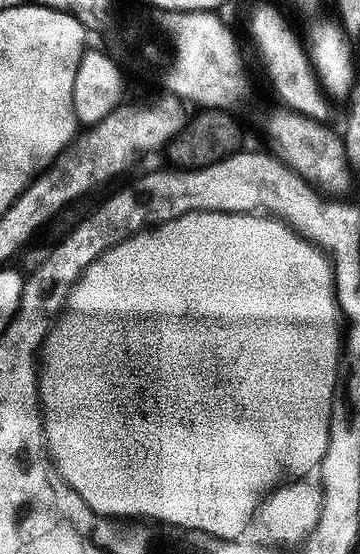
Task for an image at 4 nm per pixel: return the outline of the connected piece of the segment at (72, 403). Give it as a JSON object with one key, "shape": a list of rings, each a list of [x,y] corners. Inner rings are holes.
{"shape":[[[185,212],[185,213],[184,213],[184,214],[180,214],[180,215],[179,215],[179,216],[176,216],[176,217],[172,217],[172,218],[171,218],[171,219],[170,219],[170,220],[163,220],[163,221],[161,221],[161,222],[159,222],[159,223],[157,223],[157,224],[155,224],[155,225],[153,225],[153,226],[147,226],[147,227],[145,227],[145,228],[143,228],[143,229],[142,229],[142,231],[141,231],[141,232],[134,232],[134,233],[132,233],[132,235],[130,235],[130,236],[127,236],[127,237],[126,237],[126,239],[125,239],[125,240],[121,240],[121,241],[120,241],[120,243],[118,243],[118,244],[113,244],[113,246],[112,246],[112,247],[110,247],[110,248],[108,248],[108,249],[106,249],[106,250],[104,250],[104,251],[103,251],[103,252],[101,252],[101,254],[100,254],[100,255],[98,255],[98,257],[97,257],[97,258],[95,258],[95,259],[94,259],[94,261],[93,261],[93,262],[91,262],[91,264],[90,264],[90,265],[88,265],[88,267],[86,267],[86,269],[84,269],[84,270],[83,270],[83,271],[82,271],[82,273],[80,273],[80,274],[79,274],[79,275],[78,275],[78,280],[77,280],[77,281],[75,281],[75,283],[74,283],[74,284],[72,284],[72,285],[71,285],[71,286],[70,286],[70,292],[69,292],[69,294],[67,294],[67,295],[66,295],[66,302],[65,302],[65,305],[64,305],[64,307],[63,307],[63,309],[62,309],[62,311],[61,311],[61,313],[60,313],[60,315],[59,315],[59,316],[58,316],[58,317],[57,317],[57,319],[55,319],[55,320],[54,320],[54,321],[53,321],[53,324],[52,324],[52,327],[51,327],[51,328],[50,328],[50,329],[49,329],[49,331],[47,331],[47,333],[46,333],[46,339],[45,339],[45,340],[43,340],[43,341],[42,341],[42,343],[41,343],[41,345],[40,345],[40,363],[39,363],[39,364],[38,364],[38,402],[39,402],[39,405],[40,405],[40,411],[41,411],[41,413],[42,413],[42,435],[43,435],[43,436],[45,436],[45,437],[46,437],[46,450],[47,450],[47,452],[49,452],[49,454],[50,454],[50,459],[51,459],[51,460],[53,460],[53,462],[54,462],[54,467],[55,467],[55,468],[57,468],[57,469],[58,469],[58,472],[59,472],[59,474],[60,474],[60,475],[61,475],[61,476],[62,476],[62,477],[63,477],[63,478],[64,478],[64,482],[68,482],[68,486],[69,486],[69,487],[70,487],[70,488],[71,488],[71,489],[72,489],[72,490],[76,490],[76,494],[80,494],[80,498],[84,498],[84,502],[85,502],[85,503],[86,503],[86,505],[87,505],[87,506],[89,506],[89,508],[91,508],[91,509],[93,509],[93,511],[94,511],[94,512],[97,512],[97,513],[98,513],[98,514],[99,514],[99,515],[102,515],[102,516],[105,516],[105,517],[108,517],[108,518],[142,518],[142,517],[138,517],[138,516],[151,516],[151,518],[152,518],[152,519],[154,519],[154,520],[162,520],[162,521],[158,521],[158,522],[163,522],[163,523],[164,523],[164,524],[165,524],[165,525],[168,525],[168,526],[177,526],[177,527],[180,527],[180,528],[195,528],[195,529],[196,529],[196,530],[213,530],[213,532],[218,532],[218,533],[225,533],[225,534],[226,534],[226,536],[234,536],[234,534],[235,534],[235,533],[238,533],[238,531],[240,531],[240,530],[244,530],[244,529],[245,529],[245,528],[249,528],[249,527],[251,527],[251,524],[252,524],[252,521],[253,521],[253,520],[254,520],[254,519],[255,519],[255,517],[254,517],[254,512],[255,512],[255,511],[256,511],[256,510],[257,510],[257,508],[258,508],[258,506],[259,506],[259,504],[260,504],[260,503],[262,503],[262,501],[263,501],[263,500],[264,500],[264,499],[265,499],[265,497],[266,497],[266,496],[267,496],[267,495],[269,495],[269,493],[270,493],[270,492],[273,492],[273,491],[274,491],[274,489],[275,489],[275,488],[276,488],[276,487],[278,487],[278,485],[281,485],[281,484],[282,484],[282,483],[283,483],[283,482],[286,482],[286,481],[289,481],[289,480],[288,480],[288,478],[289,478],[289,476],[302,476],[302,477],[298,477],[298,478],[306,478],[306,475],[308,475],[308,474],[309,474],[309,472],[310,472],[310,471],[312,471],[312,470],[313,470],[313,468],[314,468],[314,471],[315,471],[315,469],[317,469],[317,468],[318,468],[318,467],[319,467],[319,465],[321,465],[321,463],[322,463],[322,459],[323,459],[323,458],[324,458],[324,450],[326,450],[326,449],[327,449],[327,448],[328,448],[328,434],[329,434],[329,433],[330,433],[330,415],[331,415],[331,414],[332,414],[332,402],[333,402],[333,401],[334,401],[334,389],[335,389],[335,388],[337,388],[337,387],[338,387],[338,361],[339,361],[339,359],[340,359],[340,353],[341,353],[341,351],[342,351],[342,345],[343,345],[343,343],[344,343],[344,336],[343,336],[343,333],[342,333],[342,332],[341,332],[341,331],[340,331],[340,324],[339,324],[339,328],[338,328],[338,320],[339,320],[339,322],[340,322],[340,313],[339,313],[339,310],[338,310],[338,297],[337,297],[337,296],[335,296],[335,295],[334,295],[334,270],[333,270],[333,268],[331,268],[331,266],[330,266],[330,261],[329,261],[329,259],[328,259],[328,257],[327,257],[327,255],[326,255],[326,253],[325,253],[325,252],[323,252],[323,251],[322,251],[322,249],[321,249],[321,248],[317,248],[317,246],[315,246],[315,244],[312,244],[312,243],[310,243],[310,241],[309,241],[309,240],[305,240],[305,238],[304,238],[304,237],[303,237],[303,236],[300,236],[300,235],[298,235],[298,233],[297,233],[297,232],[295,232],[295,231],[294,231],[294,229],[292,229],[292,228],[289,228],[289,226],[287,226],[287,224],[284,224],[284,223],[282,223],[282,221],[281,221],[281,220],[279,220],[279,219],[277,219],[277,218],[275,218],[275,217],[273,217],[273,216],[271,216],[271,215],[269,215],[269,214],[247,214],[247,213],[244,213],[244,212]]]}

